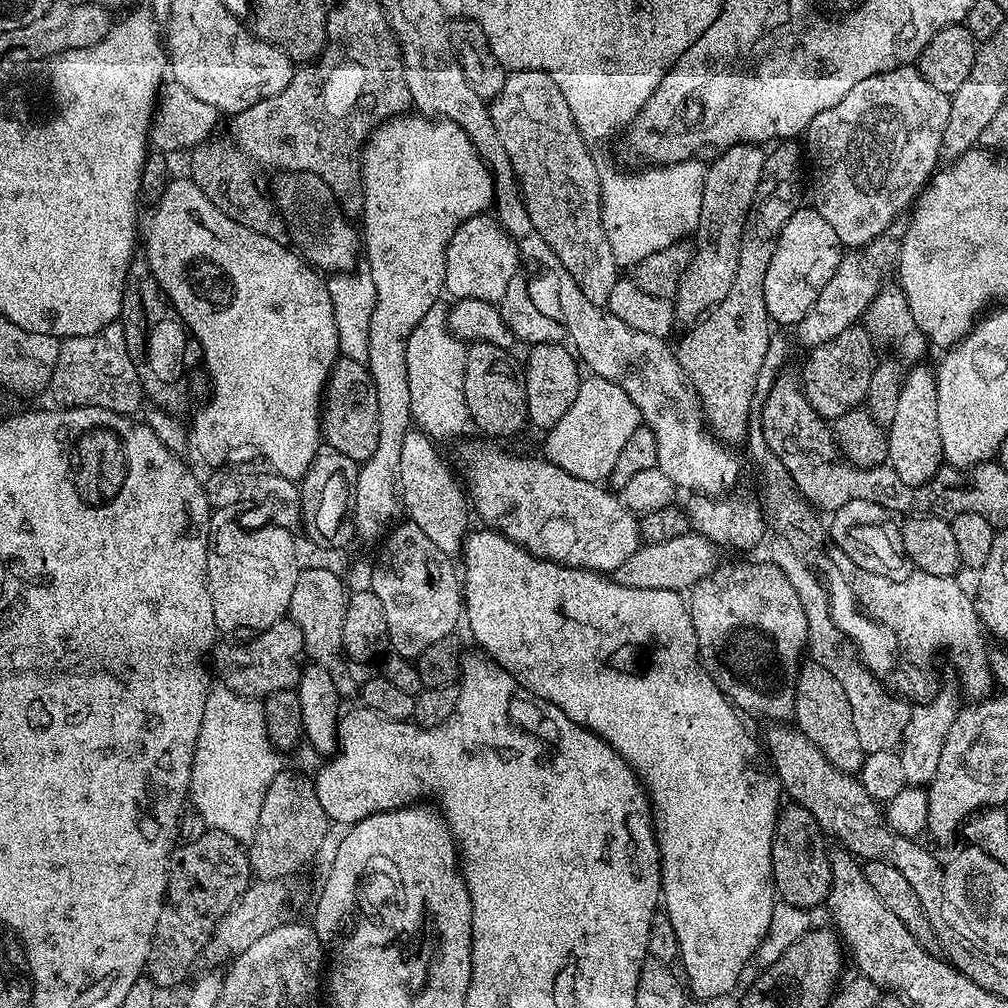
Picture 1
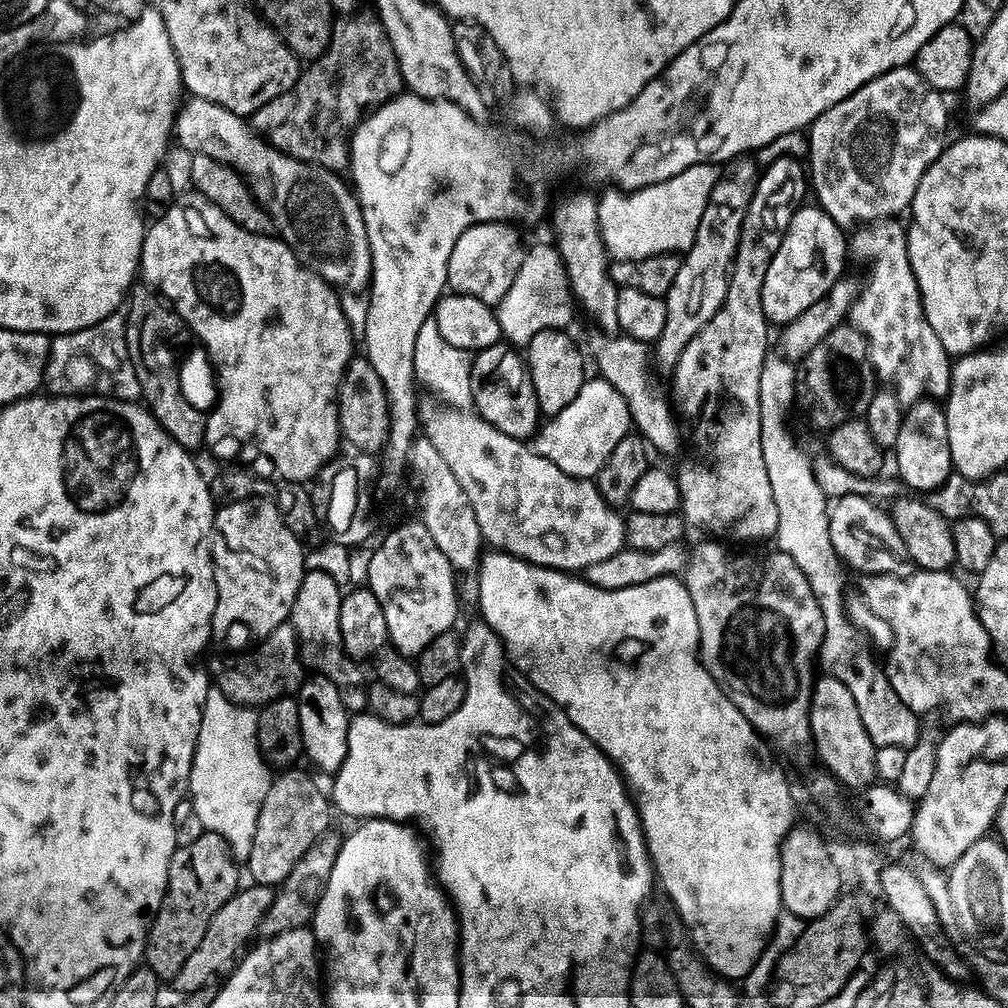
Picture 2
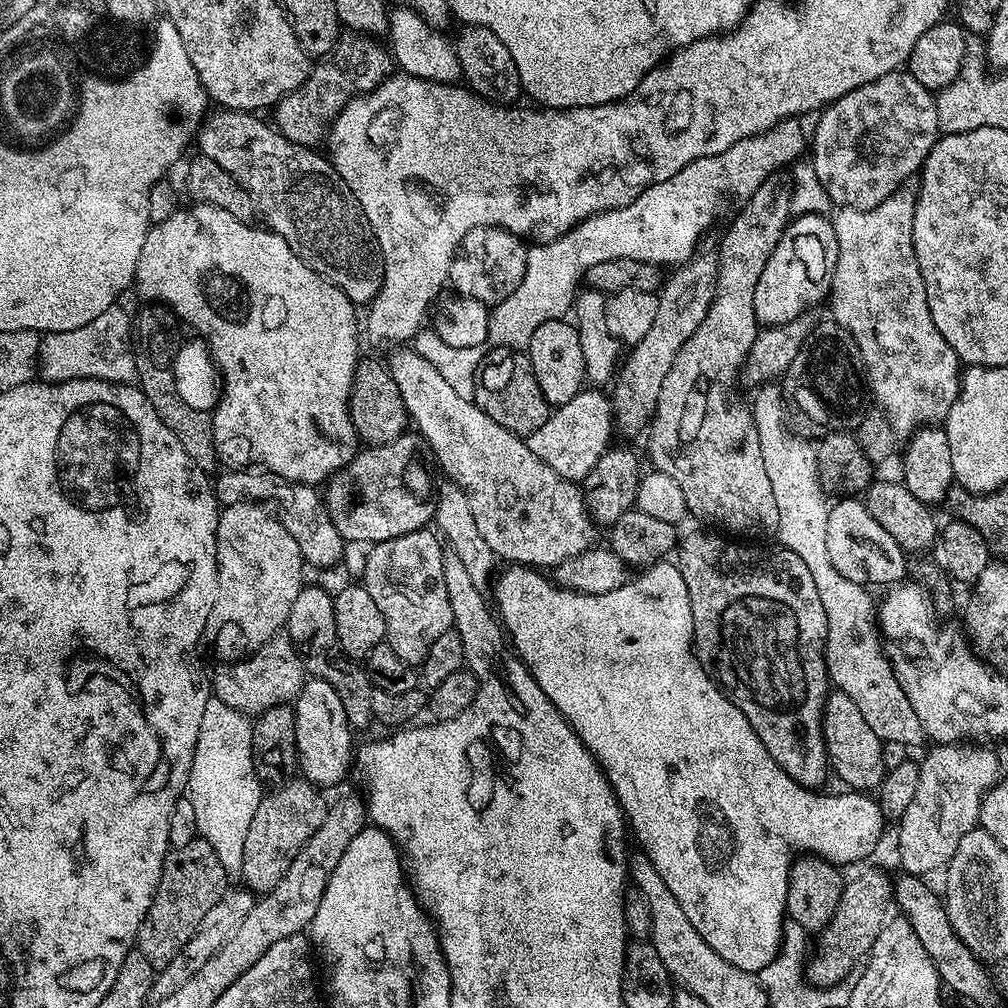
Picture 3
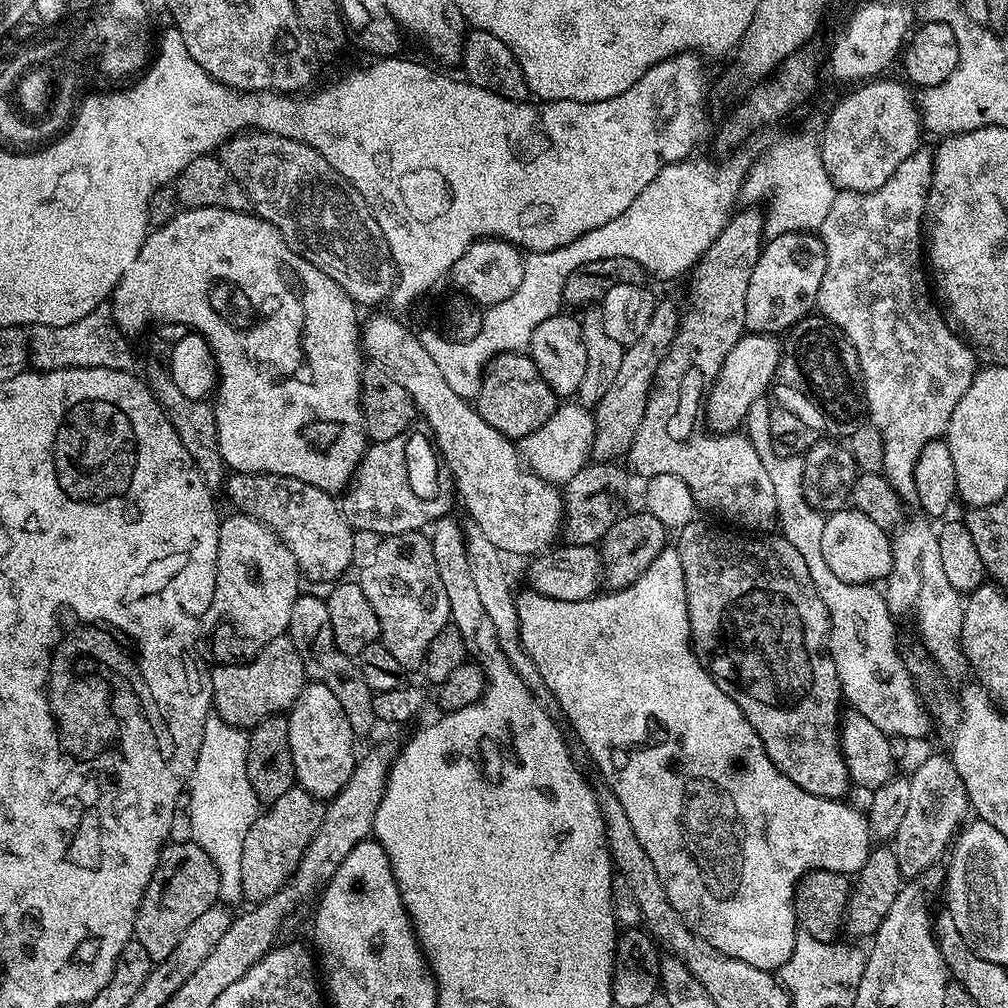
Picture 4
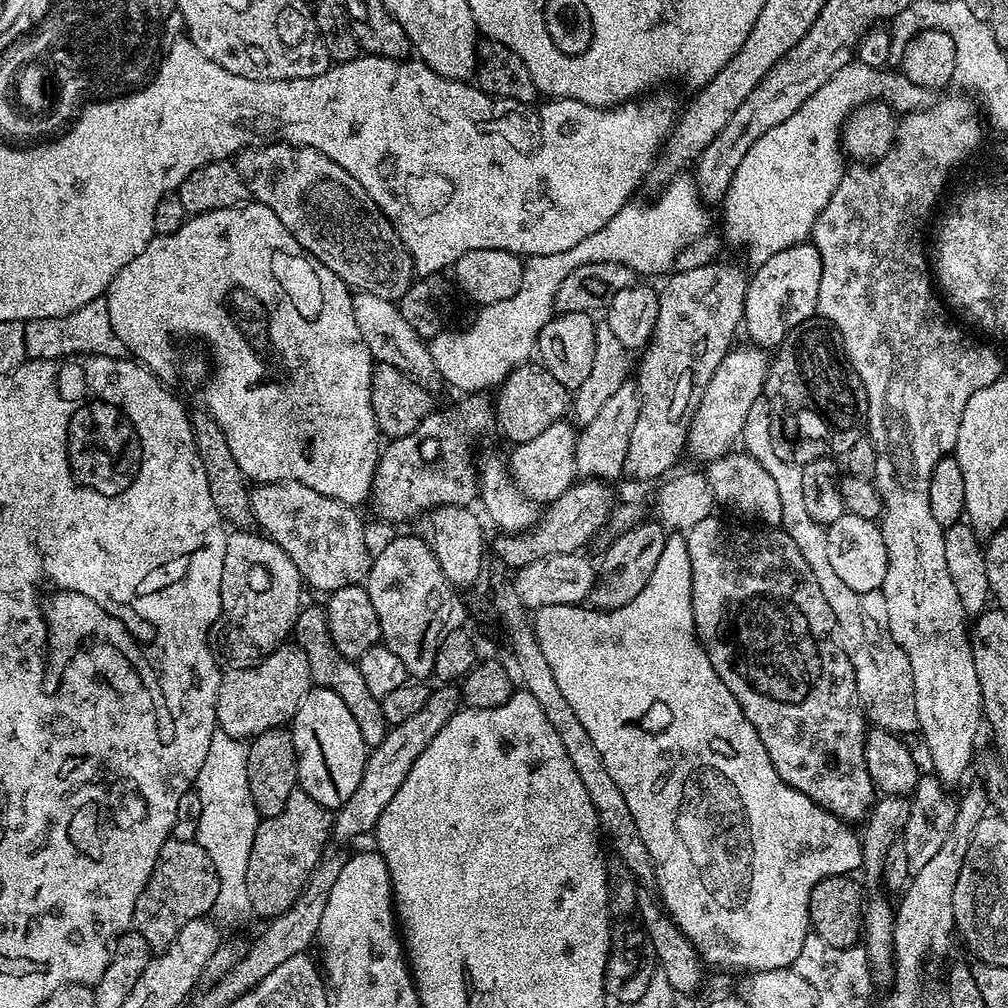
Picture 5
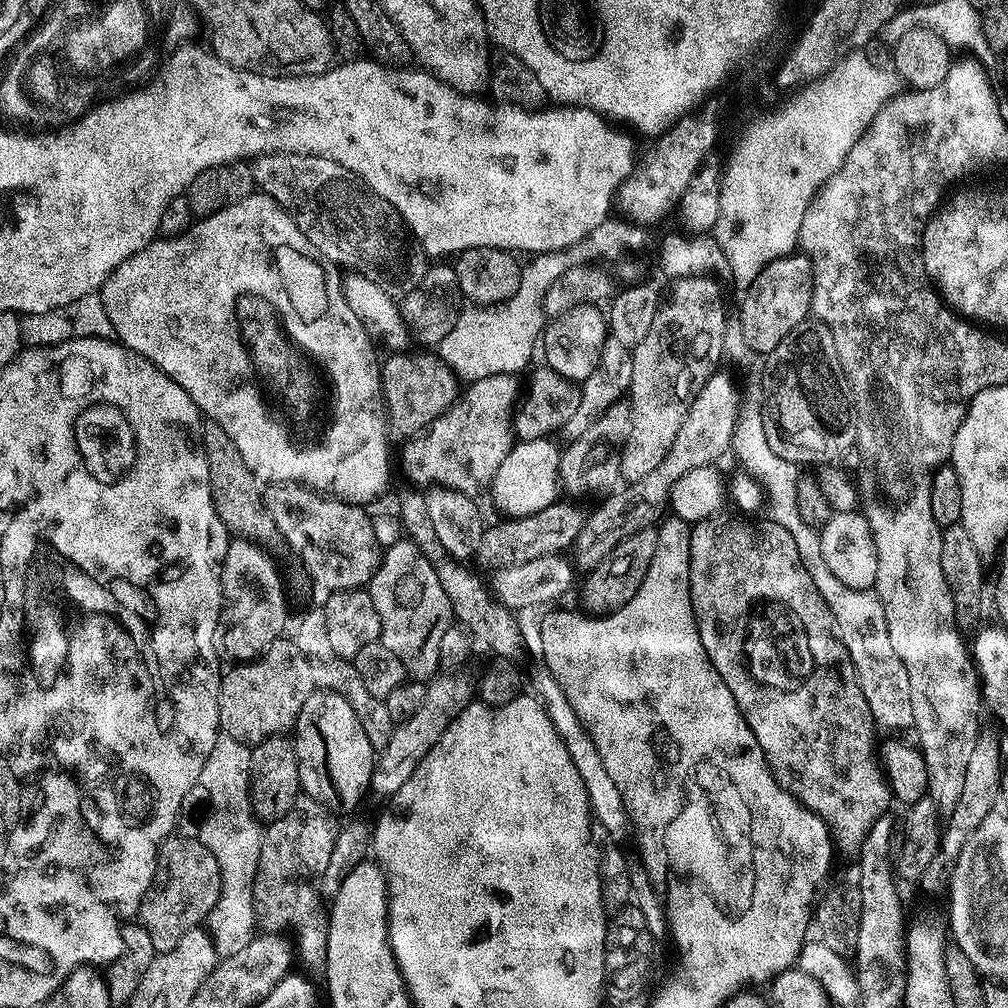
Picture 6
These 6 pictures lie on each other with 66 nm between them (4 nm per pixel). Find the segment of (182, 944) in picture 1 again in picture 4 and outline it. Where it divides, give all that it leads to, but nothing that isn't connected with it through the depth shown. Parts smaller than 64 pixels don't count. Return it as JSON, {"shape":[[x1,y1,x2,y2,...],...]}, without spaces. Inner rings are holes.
{"shape":[[165,844,158,868,159,879,164,879,164,885,156,892,156,912,137,912,134,929,135,939,146,946,153,962,165,960,180,942,185,930,220,900,216,864,210,854,196,844]]}

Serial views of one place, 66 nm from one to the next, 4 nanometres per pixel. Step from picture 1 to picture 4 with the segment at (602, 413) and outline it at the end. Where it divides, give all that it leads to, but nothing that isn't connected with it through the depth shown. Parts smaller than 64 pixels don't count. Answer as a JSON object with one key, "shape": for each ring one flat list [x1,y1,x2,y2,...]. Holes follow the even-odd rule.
{"shape":[[564,402,538,430,526,434,518,442,518,451,529,472,557,486,567,484,578,470,589,463,594,442,596,417,579,402],[573,403,573,404,572,404]]}

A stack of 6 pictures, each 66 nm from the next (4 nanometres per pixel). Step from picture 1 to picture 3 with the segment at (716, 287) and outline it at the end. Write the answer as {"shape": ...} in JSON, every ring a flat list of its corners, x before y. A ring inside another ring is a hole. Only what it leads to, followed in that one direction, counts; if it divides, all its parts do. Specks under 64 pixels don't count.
{"shape":[[715,251,704,252,692,257,686,263,679,265,676,272,667,277,664,287,656,296,658,314,654,314,654,323,650,326,642,342,631,345,629,354,623,361,618,375,615,377,616,389,610,392,614,428,624,436,636,436,647,429,653,412,656,411,658,393,662,391,662,381,670,374,670,366,674,366,674,358,678,358,678,350,702,326,702,318,712,305,716,293,716,274,718,271,718,256]]}

